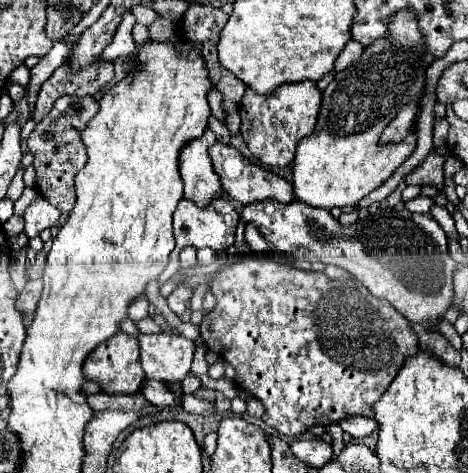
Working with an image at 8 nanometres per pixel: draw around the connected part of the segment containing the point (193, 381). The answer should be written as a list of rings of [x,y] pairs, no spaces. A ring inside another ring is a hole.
[[[191,372],[185,376],[185,380],[181,382],[181,390],[183,390],[183,394],[195,394],[197,390],[201,388],[201,382],[197,380],[197,376],[193,376]]]

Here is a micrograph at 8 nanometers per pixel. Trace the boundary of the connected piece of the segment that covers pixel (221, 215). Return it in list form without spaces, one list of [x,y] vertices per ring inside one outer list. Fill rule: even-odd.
[[[181,198],[179,206],[173,214],[173,232],[175,232],[175,250],[171,252],[171,266],[169,270],[175,270],[179,266],[179,252],[187,246],[195,246],[195,248],[213,248],[213,250],[225,250],[229,246],[233,246],[235,242],[235,230],[239,224],[239,214],[237,210],[229,204],[229,200],[225,198],[213,198],[207,206],[199,206],[193,200]]]

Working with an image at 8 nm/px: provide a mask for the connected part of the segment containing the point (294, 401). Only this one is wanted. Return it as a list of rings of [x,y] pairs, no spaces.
[[[265,256],[245,258],[227,266],[211,284],[217,304],[205,314],[199,332],[203,344],[237,370],[237,386],[259,398],[267,410],[263,422],[279,434],[297,436],[309,426],[329,426],[349,414],[373,416],[373,404],[383,396],[405,358],[417,352],[417,336],[391,304],[369,294],[355,278],[329,280],[323,272],[299,270]]]

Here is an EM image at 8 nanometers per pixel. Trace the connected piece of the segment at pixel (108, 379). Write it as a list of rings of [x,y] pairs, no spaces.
[[[123,332],[113,336],[113,338],[109,338],[109,340],[105,340],[101,346],[97,346],[89,354],[89,358],[85,360],[83,372],[85,372],[85,376],[89,380],[99,382],[103,392],[107,392],[107,394],[133,394],[133,392],[139,392],[145,374],[141,372],[137,340],[127,336],[127,334],[123,334]]]

